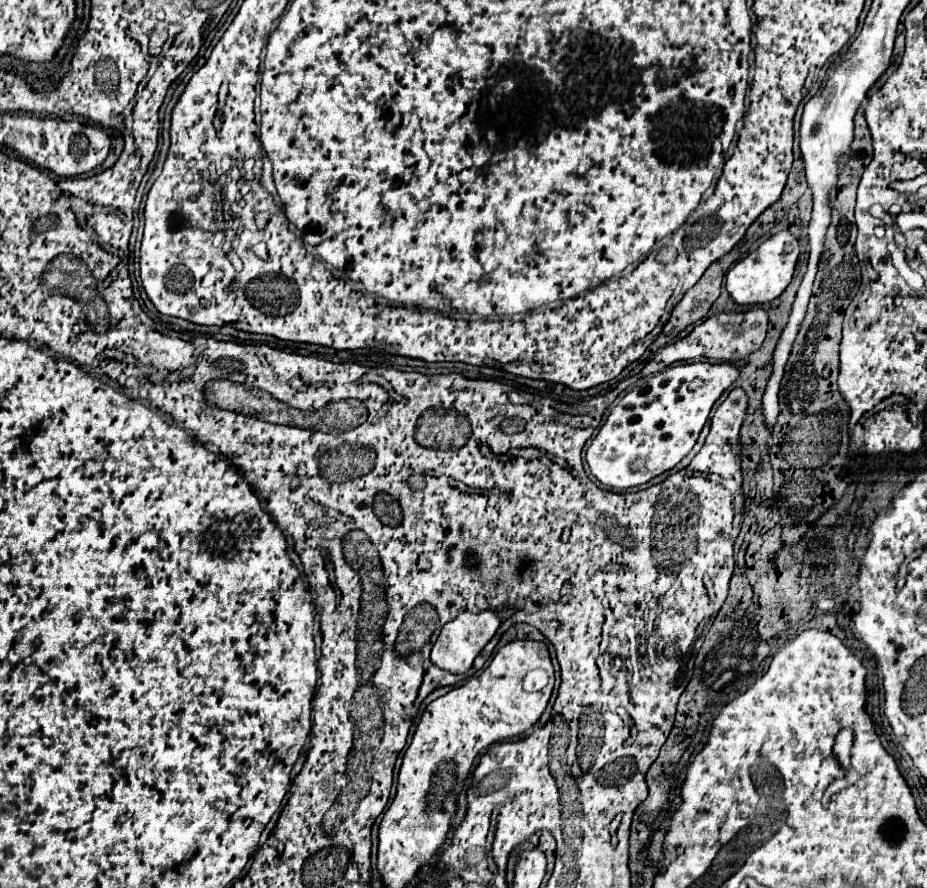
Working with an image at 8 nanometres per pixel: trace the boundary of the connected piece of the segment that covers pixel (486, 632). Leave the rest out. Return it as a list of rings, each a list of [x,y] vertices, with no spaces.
[[[486,610],[486,612],[480,612],[480,614],[460,614],[456,620],[448,622],[440,636],[438,636],[438,642],[434,644],[432,648],[432,654],[430,654],[430,660],[434,666],[446,670],[446,672],[452,672],[452,674],[466,674],[472,666],[472,660],[476,658],[476,654],[486,646],[486,642],[496,634],[500,626],[500,620],[494,612]]]

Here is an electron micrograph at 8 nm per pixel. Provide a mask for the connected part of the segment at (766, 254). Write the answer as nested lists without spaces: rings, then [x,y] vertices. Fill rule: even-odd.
[[[778,232],[762,242],[750,256],[740,260],[728,274],[726,274],[726,290],[736,304],[752,306],[752,304],[766,304],[778,298],[794,276],[794,268],[798,262],[798,240],[790,232]]]

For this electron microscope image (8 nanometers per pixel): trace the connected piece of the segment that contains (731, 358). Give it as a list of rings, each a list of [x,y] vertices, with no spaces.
[[[754,308],[742,314],[716,314],[706,318],[700,326],[696,326],[686,338],[682,338],[676,344],[670,344],[666,348],[662,348],[652,362],[646,364],[644,374],[656,374],[660,370],[664,370],[666,366],[674,364],[674,362],[691,361],[700,356],[708,358],[722,357],[724,362],[736,362],[736,360],[744,360],[748,358],[752,352],[756,352],[764,338],[766,338],[766,326],[768,326],[768,314],[762,308]]]

